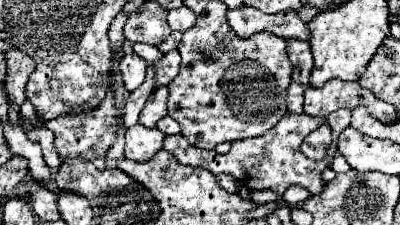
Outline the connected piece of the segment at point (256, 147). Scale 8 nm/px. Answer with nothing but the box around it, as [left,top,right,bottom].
[164,110,350,194]

